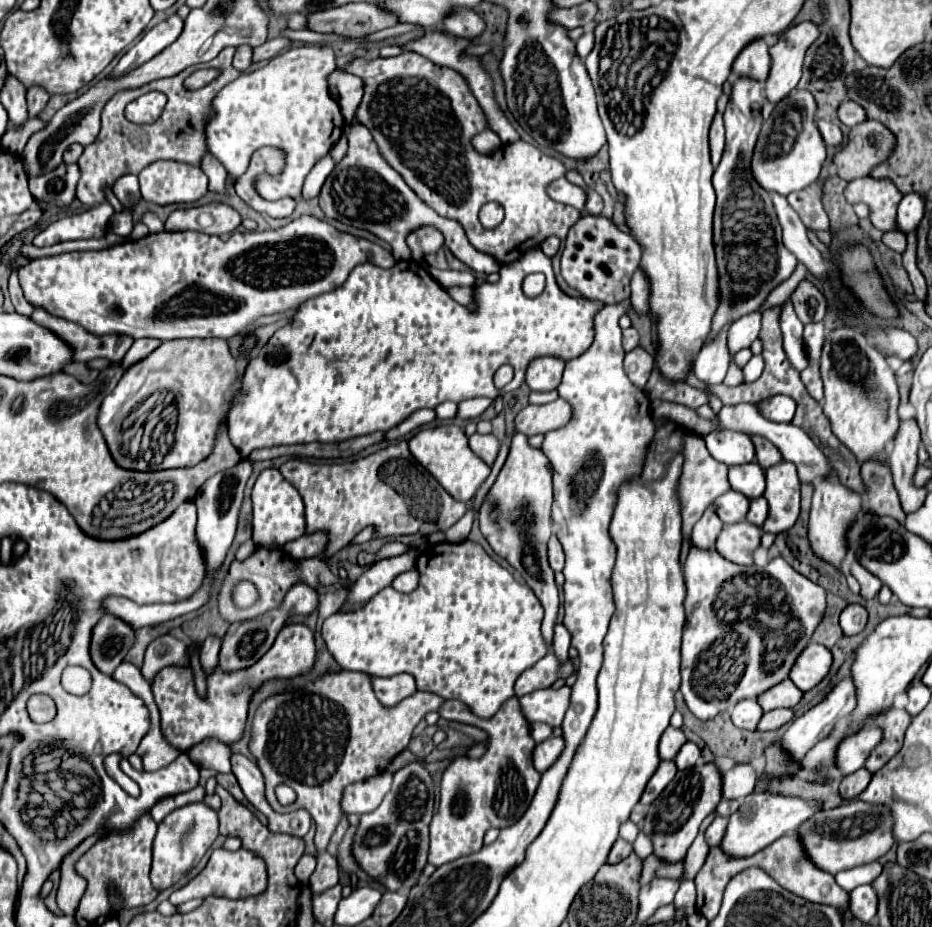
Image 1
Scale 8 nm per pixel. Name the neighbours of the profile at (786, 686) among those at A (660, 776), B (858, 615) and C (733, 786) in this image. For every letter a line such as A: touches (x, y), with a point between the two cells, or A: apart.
A: apart
B: apart
C: apart

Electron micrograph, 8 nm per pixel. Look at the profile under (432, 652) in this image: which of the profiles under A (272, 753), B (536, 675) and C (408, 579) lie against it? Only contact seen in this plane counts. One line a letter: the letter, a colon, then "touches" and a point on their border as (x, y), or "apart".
A: touches (433, 692)
B: touches (525, 669)
C: touches (412, 590)

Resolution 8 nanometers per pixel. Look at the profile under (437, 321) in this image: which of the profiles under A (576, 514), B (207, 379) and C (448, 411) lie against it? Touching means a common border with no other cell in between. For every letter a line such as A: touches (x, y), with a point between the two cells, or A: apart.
A: touches (593, 337)
B: touches (231, 405)
C: touches (445, 401)

